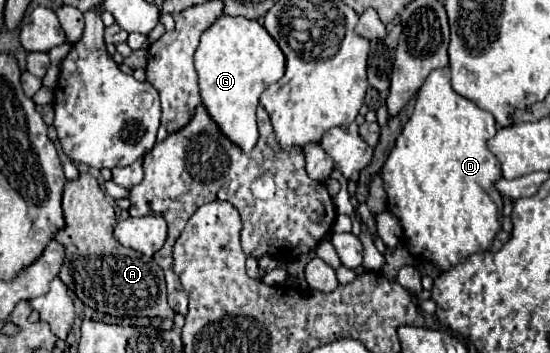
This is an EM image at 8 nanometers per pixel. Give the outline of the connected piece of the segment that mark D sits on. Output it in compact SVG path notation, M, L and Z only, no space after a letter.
M447 67L435 69L425 79L417 91L415 109L381 169L381 179L389 197L387 209L399 219L407 249L413 257L427 259L441 271L449 271L463 263L469 255L491 249L493 239L501 229L500 208L503 201L495 189L495 181L501 179L501 163L487 149L487 141L495 133L497 125L493 115L453 91L451 71Z

